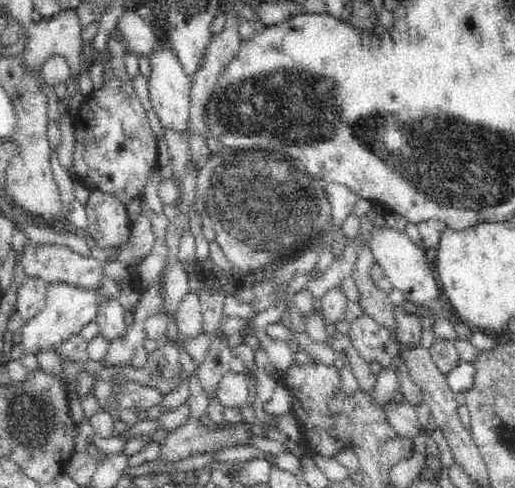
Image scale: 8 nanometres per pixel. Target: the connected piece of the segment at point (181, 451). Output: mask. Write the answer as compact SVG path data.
M190 415L188 420L175 431L170 432L163 441L158 442L161 455L157 461L161 463L177 463L201 453L217 453L229 447L249 446L251 441L261 439L253 433L245 431L245 427L227 427L227 429L207 429Z

